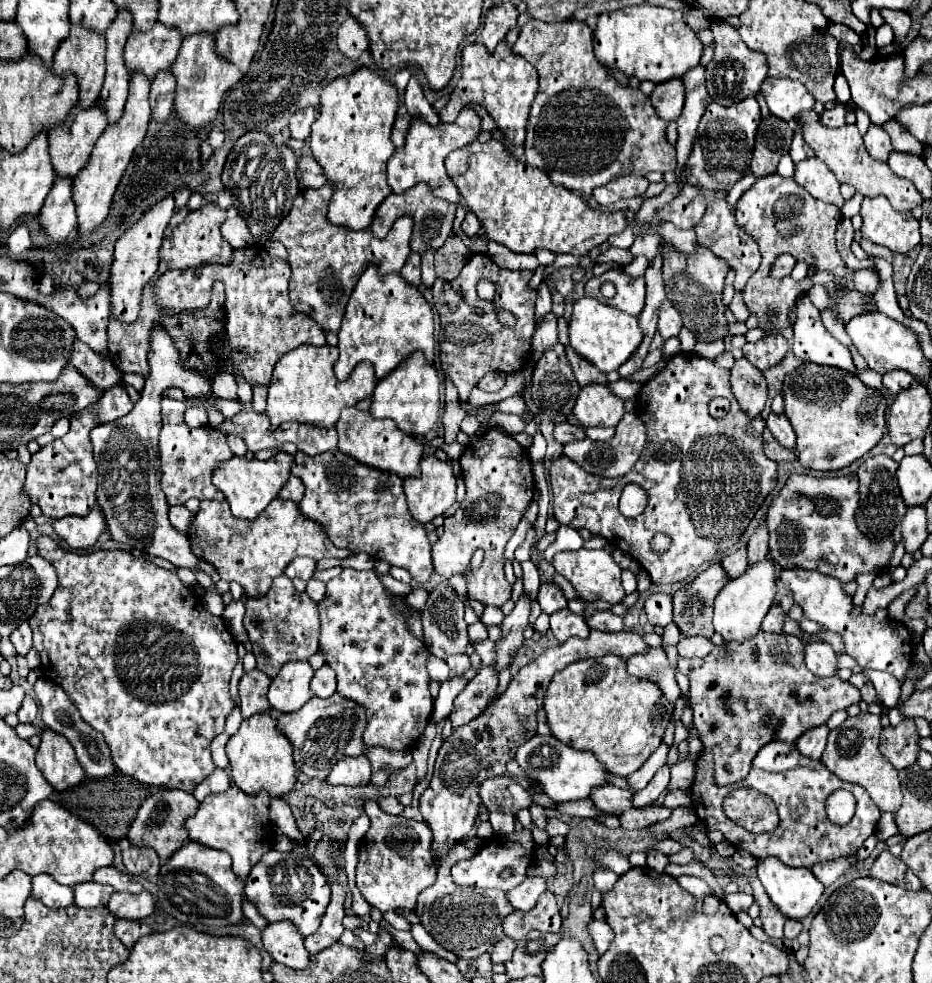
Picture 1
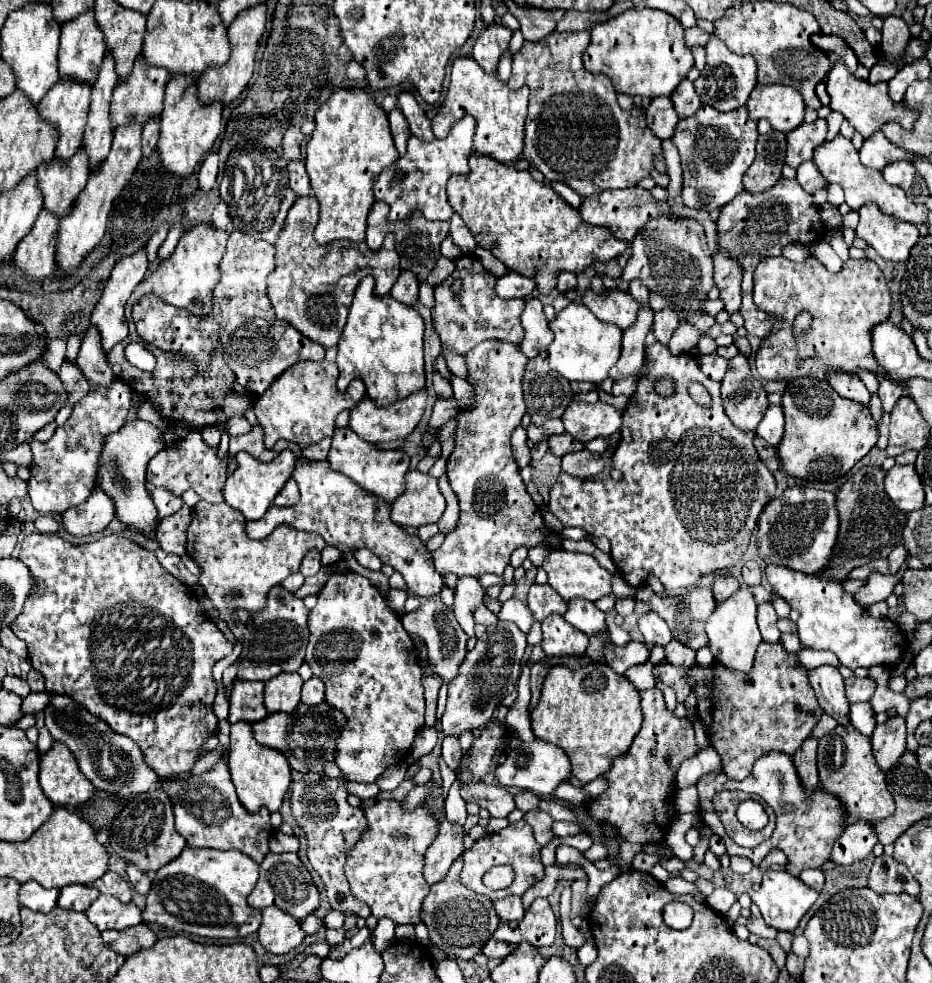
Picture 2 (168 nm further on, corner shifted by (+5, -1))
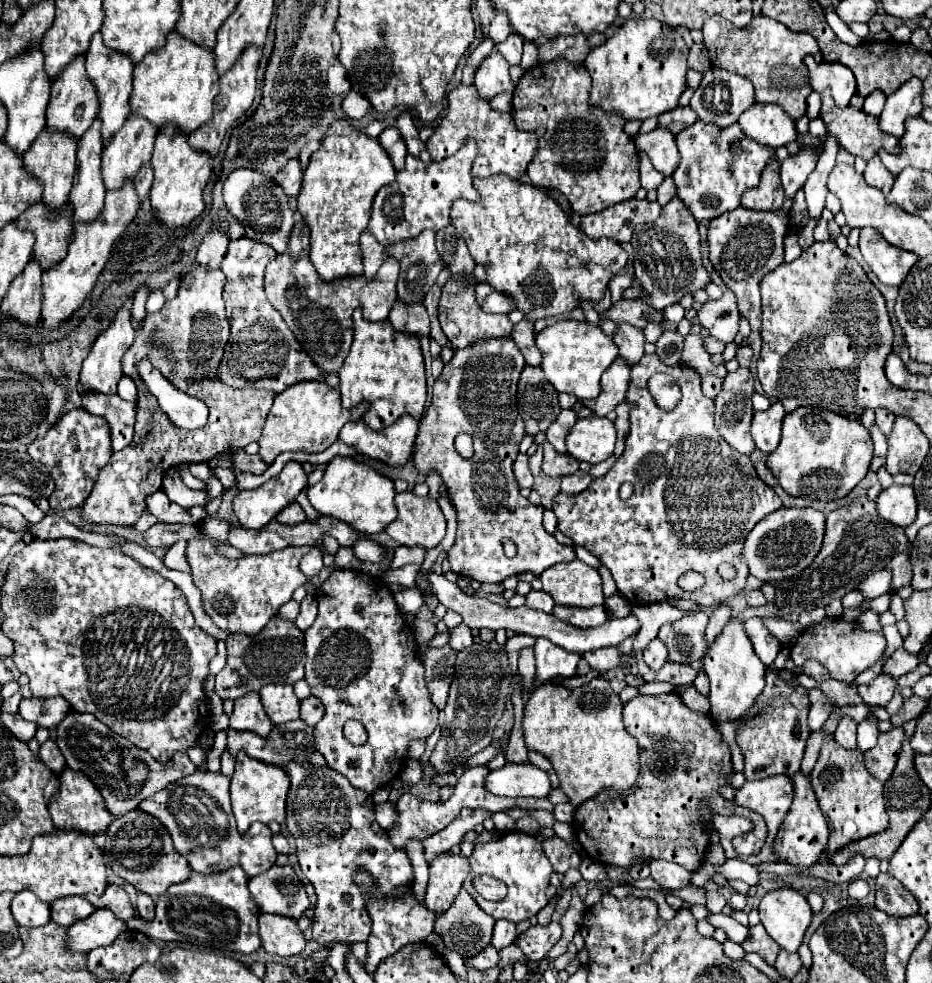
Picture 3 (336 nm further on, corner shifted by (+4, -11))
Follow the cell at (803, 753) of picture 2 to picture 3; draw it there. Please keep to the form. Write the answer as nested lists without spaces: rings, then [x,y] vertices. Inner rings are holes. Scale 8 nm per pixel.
[[[797,772],[793,776],[793,786],[795,786],[795,798],[793,798],[793,804],[791,804],[791,810],[787,812],[777,836],[775,836],[775,842],[773,842],[773,852],[781,858],[781,862],[785,864],[791,864],[791,866],[811,866],[815,864],[825,846],[827,846],[827,838],[829,838],[829,828],[827,828],[827,822],[825,822],[825,816],[821,814],[819,806],[817,806],[817,798],[813,794],[813,788],[809,784],[809,778],[803,776],[801,772]]]

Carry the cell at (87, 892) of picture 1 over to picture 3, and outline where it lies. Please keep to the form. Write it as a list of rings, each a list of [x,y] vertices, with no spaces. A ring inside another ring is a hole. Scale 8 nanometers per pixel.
[[[67,896],[51,902],[51,920],[65,928],[75,924],[77,920],[87,918],[93,912],[95,912],[95,906],[81,896]]]

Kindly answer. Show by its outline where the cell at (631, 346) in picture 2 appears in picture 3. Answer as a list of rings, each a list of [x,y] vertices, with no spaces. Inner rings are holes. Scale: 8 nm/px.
[[[617,358],[607,370],[601,380],[601,394],[597,400],[583,400],[581,404],[589,408],[595,416],[607,416],[607,412],[615,410],[619,402],[625,398],[625,388],[629,388],[629,372],[631,368]]]

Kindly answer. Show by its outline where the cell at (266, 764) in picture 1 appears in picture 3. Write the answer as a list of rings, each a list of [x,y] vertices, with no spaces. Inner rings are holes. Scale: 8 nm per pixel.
[[[241,752],[235,760],[235,774],[231,778],[231,802],[233,802],[233,814],[237,820],[237,828],[241,834],[249,830],[253,822],[285,822],[285,800],[289,792],[289,776],[281,766],[265,764],[261,760],[249,758],[245,752]]]

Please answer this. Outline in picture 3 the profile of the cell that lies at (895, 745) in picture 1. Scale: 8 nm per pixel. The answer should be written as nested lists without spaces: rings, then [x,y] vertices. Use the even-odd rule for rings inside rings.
[[[891,728],[889,732],[879,734],[877,744],[863,754],[867,770],[877,780],[885,782],[891,776],[891,772],[897,764],[901,742],[903,742],[903,728]]]

